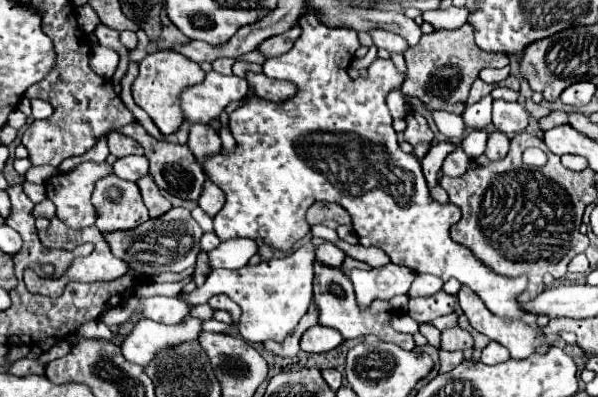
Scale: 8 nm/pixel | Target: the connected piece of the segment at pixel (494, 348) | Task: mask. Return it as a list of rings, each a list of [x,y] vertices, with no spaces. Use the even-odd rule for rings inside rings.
[[[490,341],[490,343],[482,349],[482,357],[480,357],[480,361],[486,363],[486,365],[498,365],[498,363],[502,363],[502,361],[506,361],[506,359],[510,359],[508,349],[506,349],[504,345],[496,343],[496,341]]]

